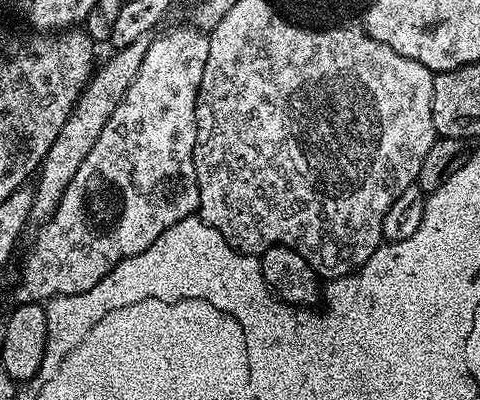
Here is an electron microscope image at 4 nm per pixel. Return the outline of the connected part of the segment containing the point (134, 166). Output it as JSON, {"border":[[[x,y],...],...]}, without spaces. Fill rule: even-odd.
{"border":[[[188,29],[158,33],[150,41],[139,64],[139,72],[99,132],[95,148],[91,148],[87,160],[79,164],[79,172],[75,172],[71,184],[67,184],[55,212],[46,222],[40,223],[38,230],[41,231],[30,244],[21,266],[20,297],[24,301],[44,303],[59,294],[79,296],[94,290],[95,284],[125,258],[151,248],[171,224],[179,224],[179,220],[198,213],[199,184],[193,153],[199,141],[197,106],[199,110],[199,91],[203,68],[207,64],[209,39],[200,29]]]}

